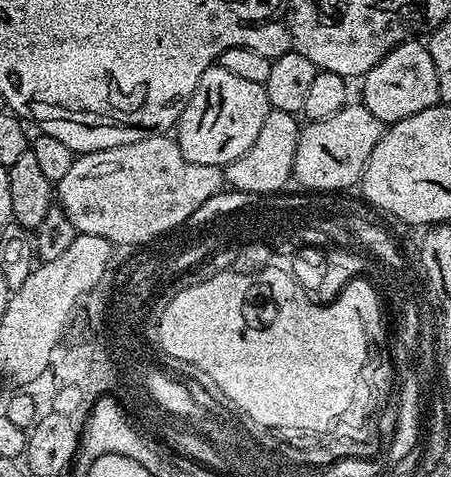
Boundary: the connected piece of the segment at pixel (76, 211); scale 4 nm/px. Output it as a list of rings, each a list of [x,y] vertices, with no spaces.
[[[168,134],[152,135],[143,141],[135,141],[131,145],[119,145],[115,149],[103,149],[102,151],[87,151],[78,154],[74,158],[71,170],[61,178],[55,185],[55,199],[61,210],[67,213],[67,217],[75,225],[75,229],[83,235],[94,235],[95,237],[103,237],[108,243],[121,247],[137,247],[140,243],[149,243],[152,239],[168,236],[176,227],[180,227],[187,221],[193,213],[195,213],[204,202],[215,197],[223,191],[226,186],[225,176],[222,168],[215,165],[195,165],[195,161],[187,161],[187,157],[183,157],[181,146],[176,143]]]

